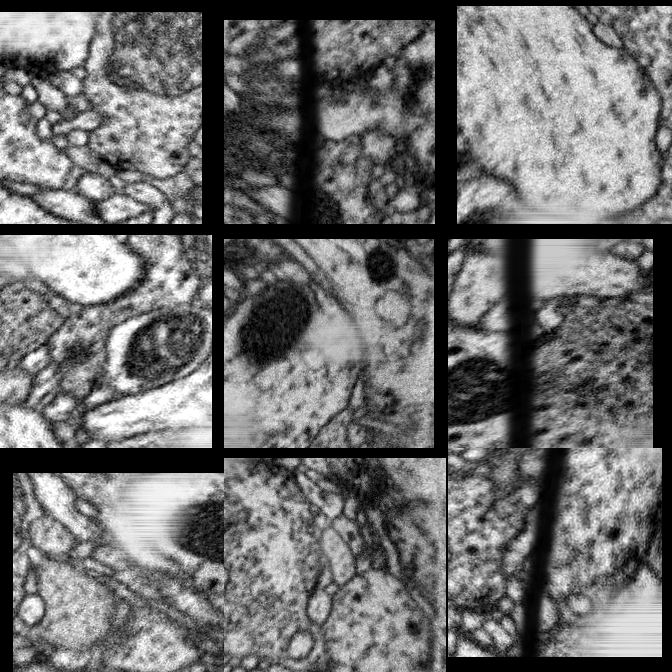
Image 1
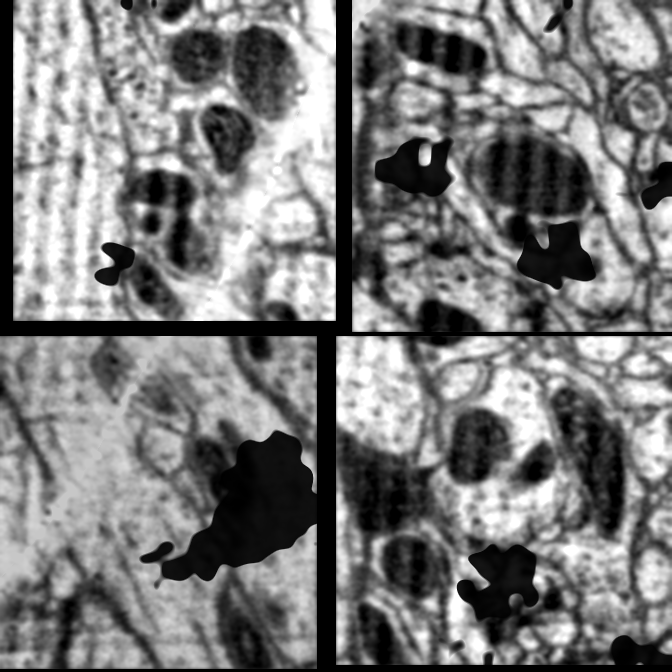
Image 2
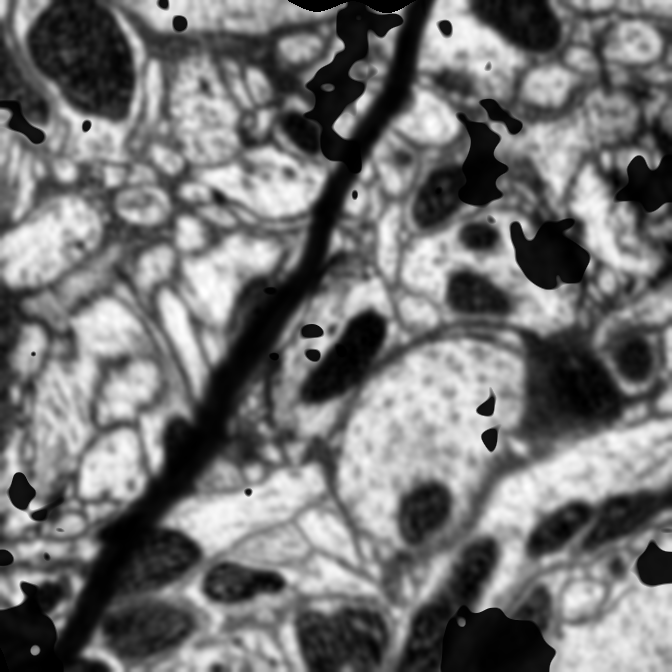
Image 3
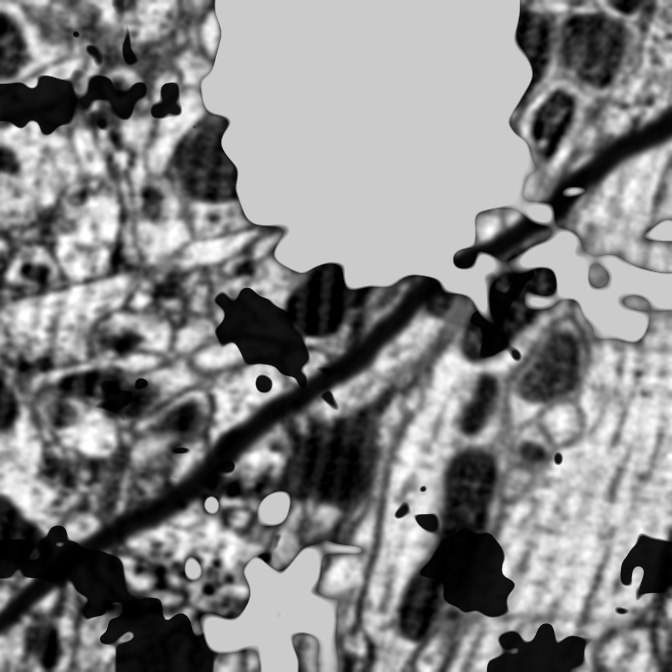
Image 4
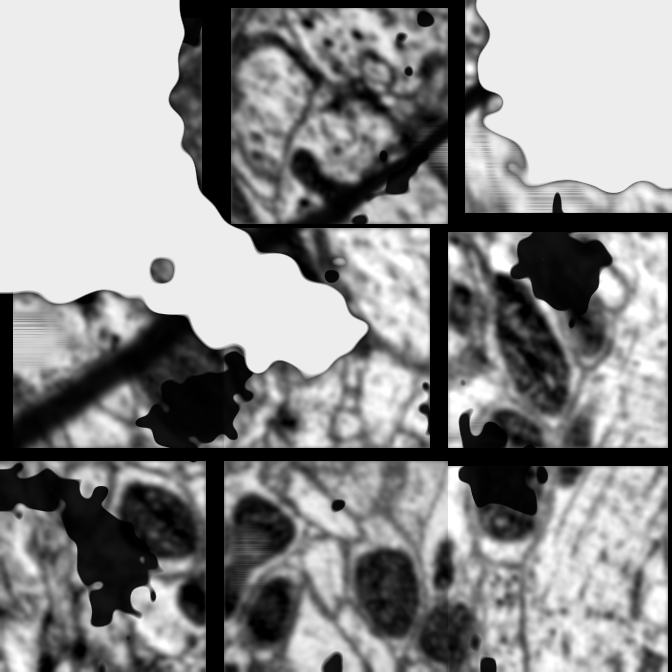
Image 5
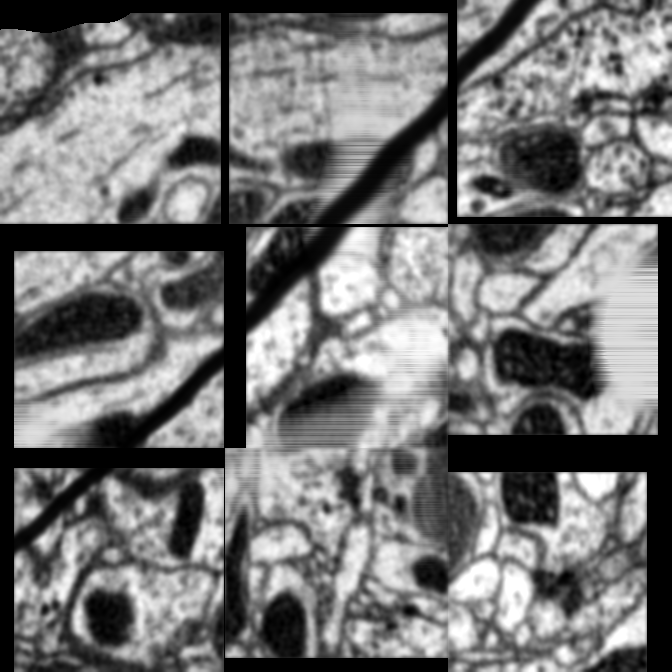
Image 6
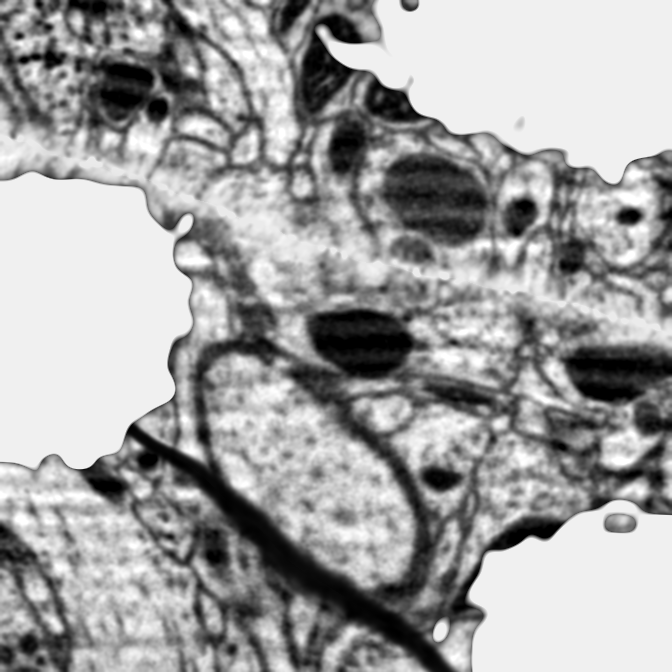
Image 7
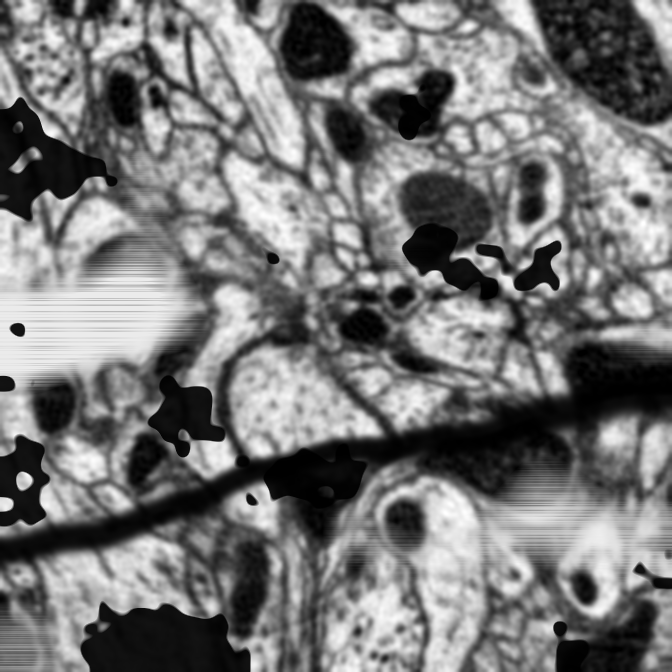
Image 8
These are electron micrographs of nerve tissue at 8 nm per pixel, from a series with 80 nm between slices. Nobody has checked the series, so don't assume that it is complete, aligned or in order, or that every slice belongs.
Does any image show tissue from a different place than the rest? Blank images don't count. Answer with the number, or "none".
1

